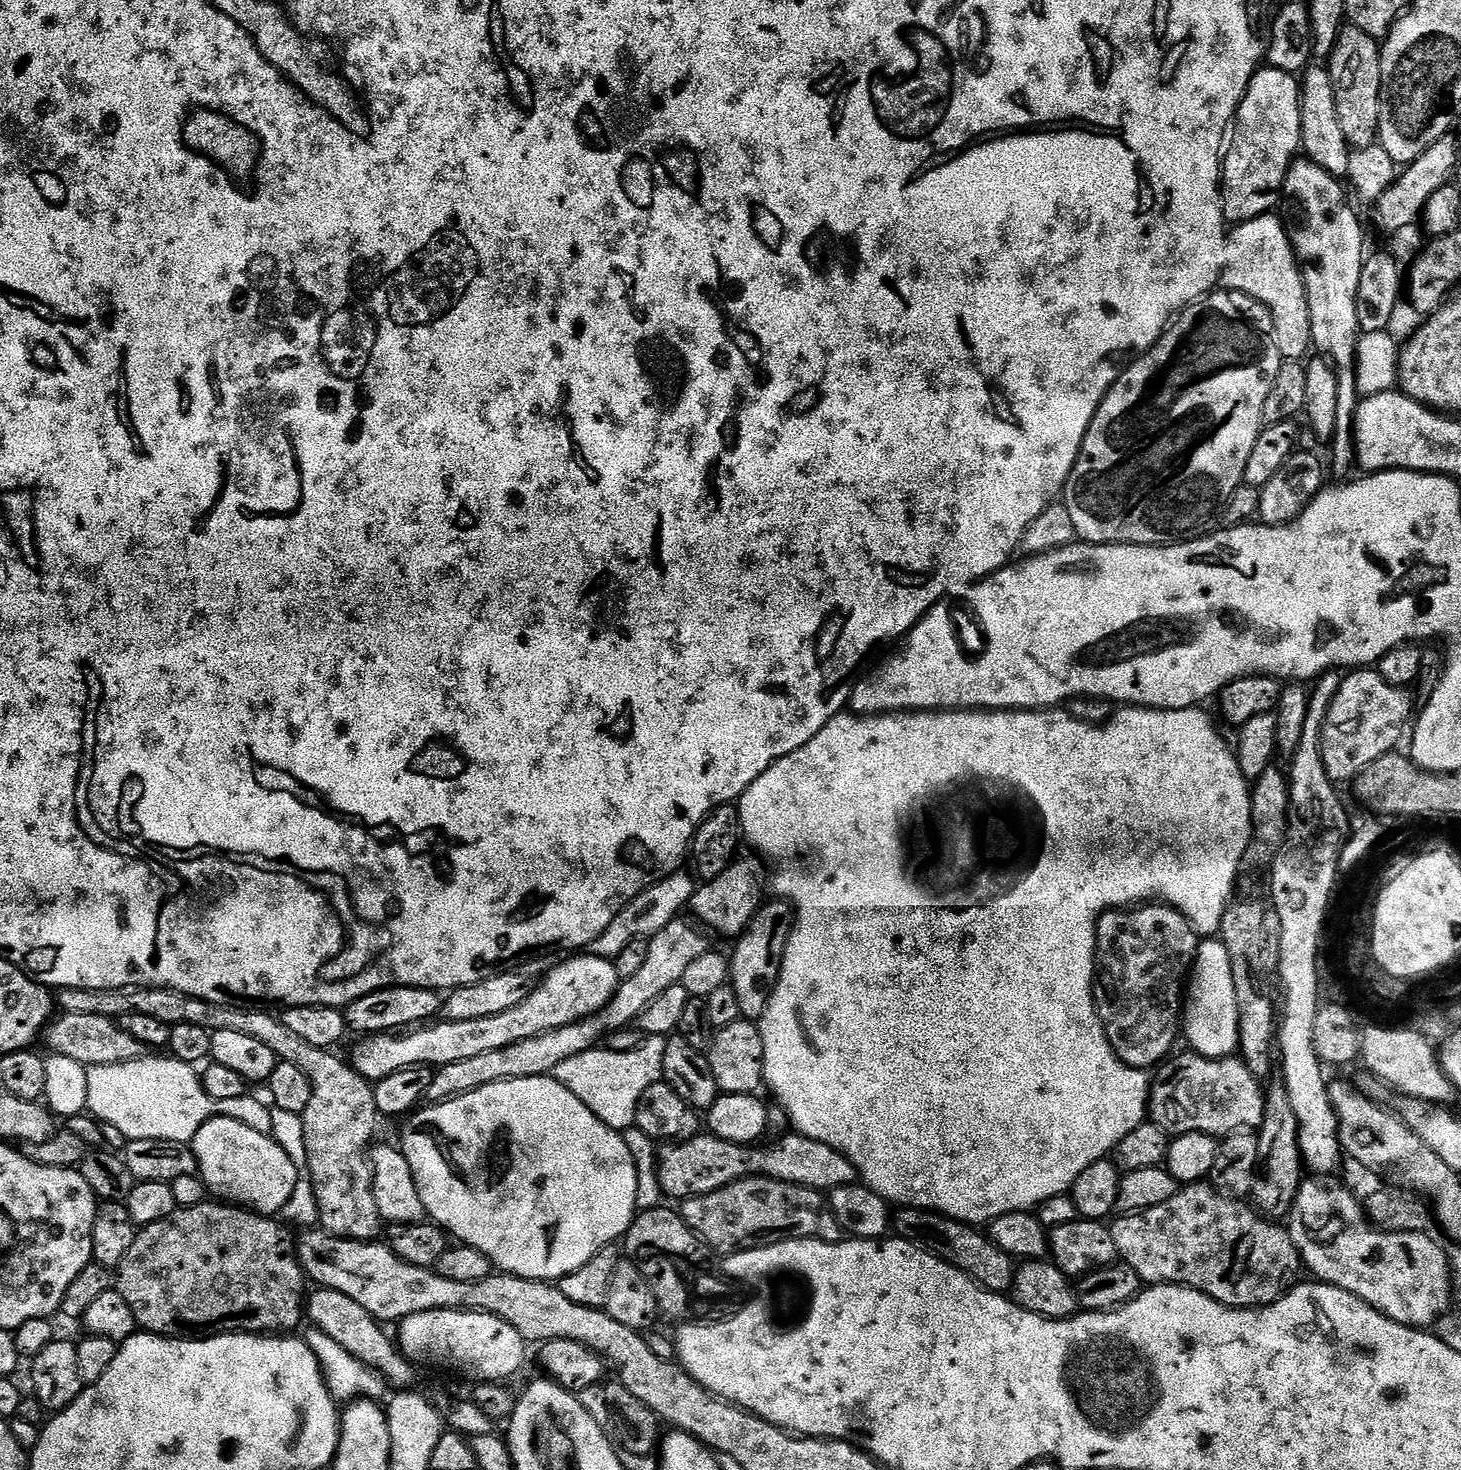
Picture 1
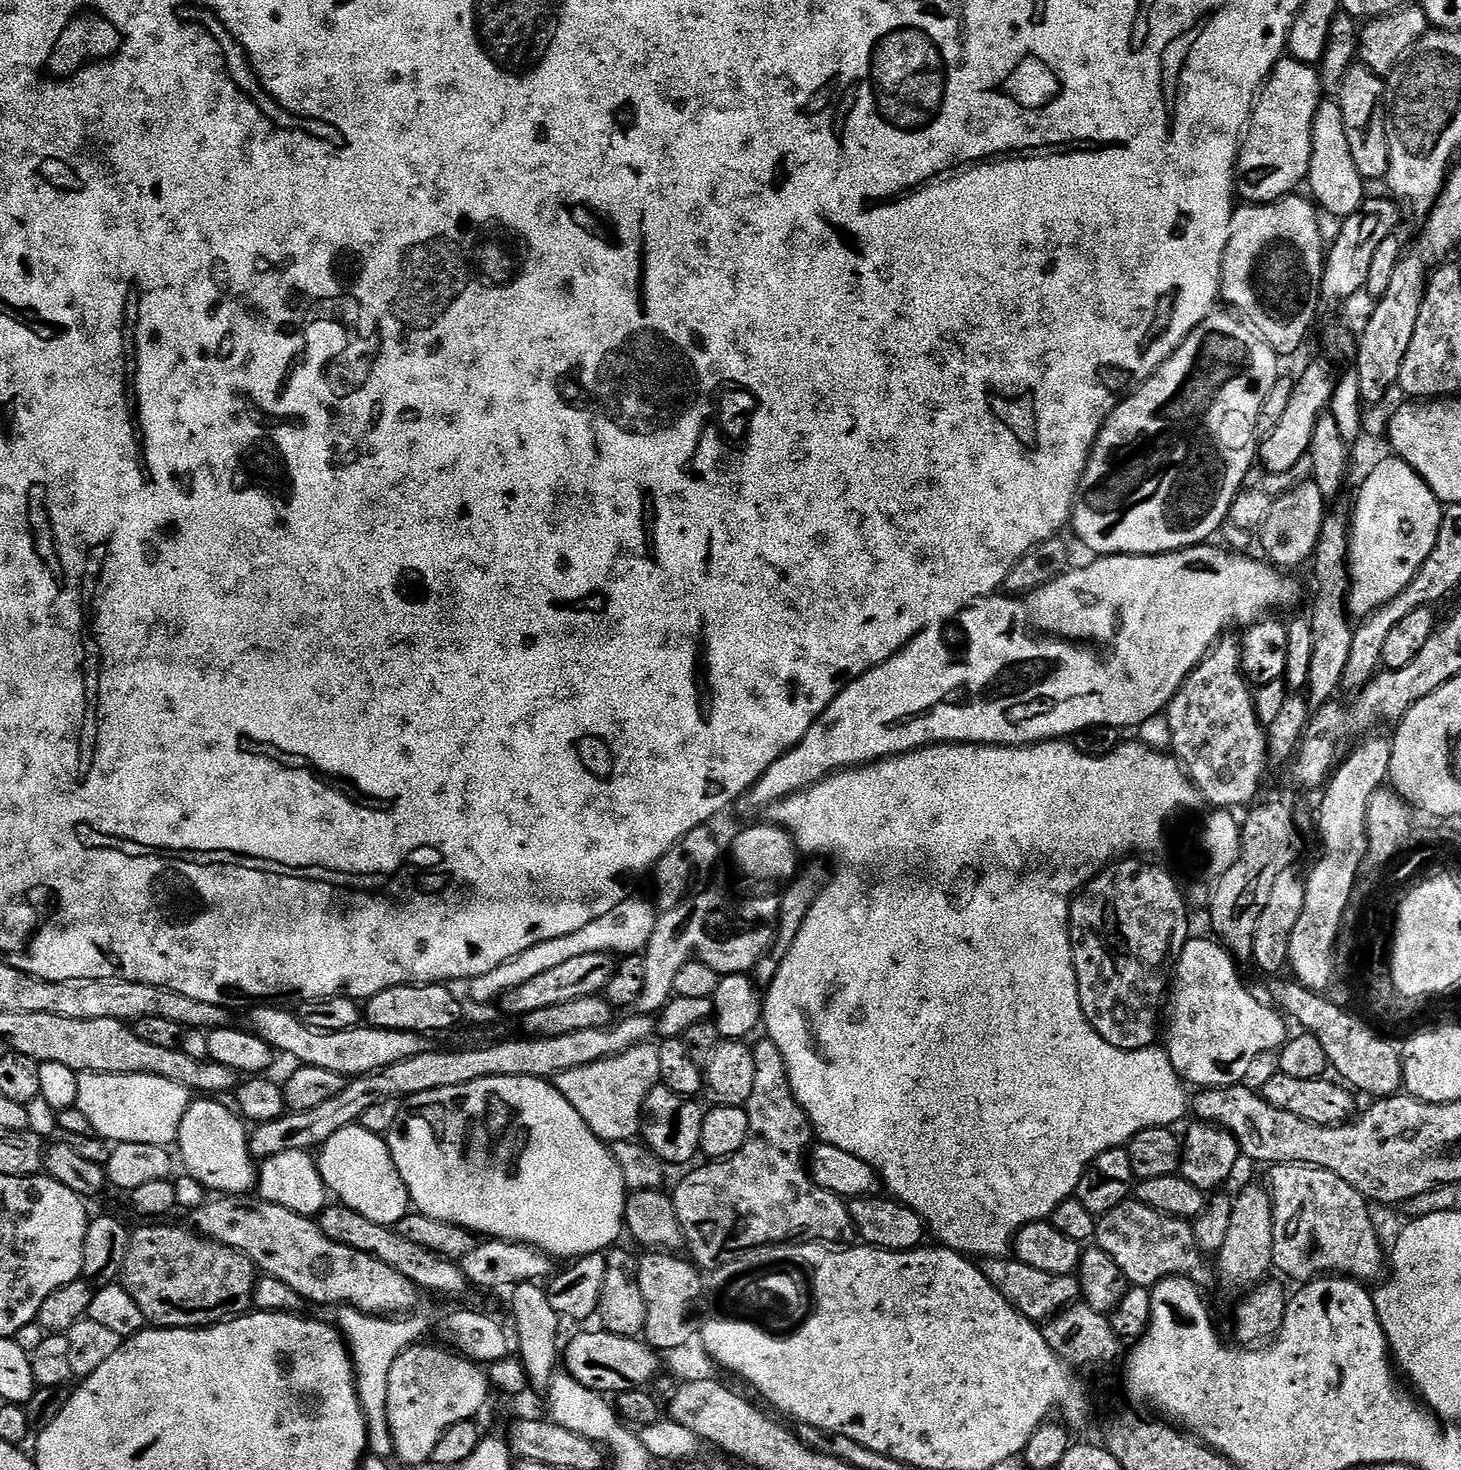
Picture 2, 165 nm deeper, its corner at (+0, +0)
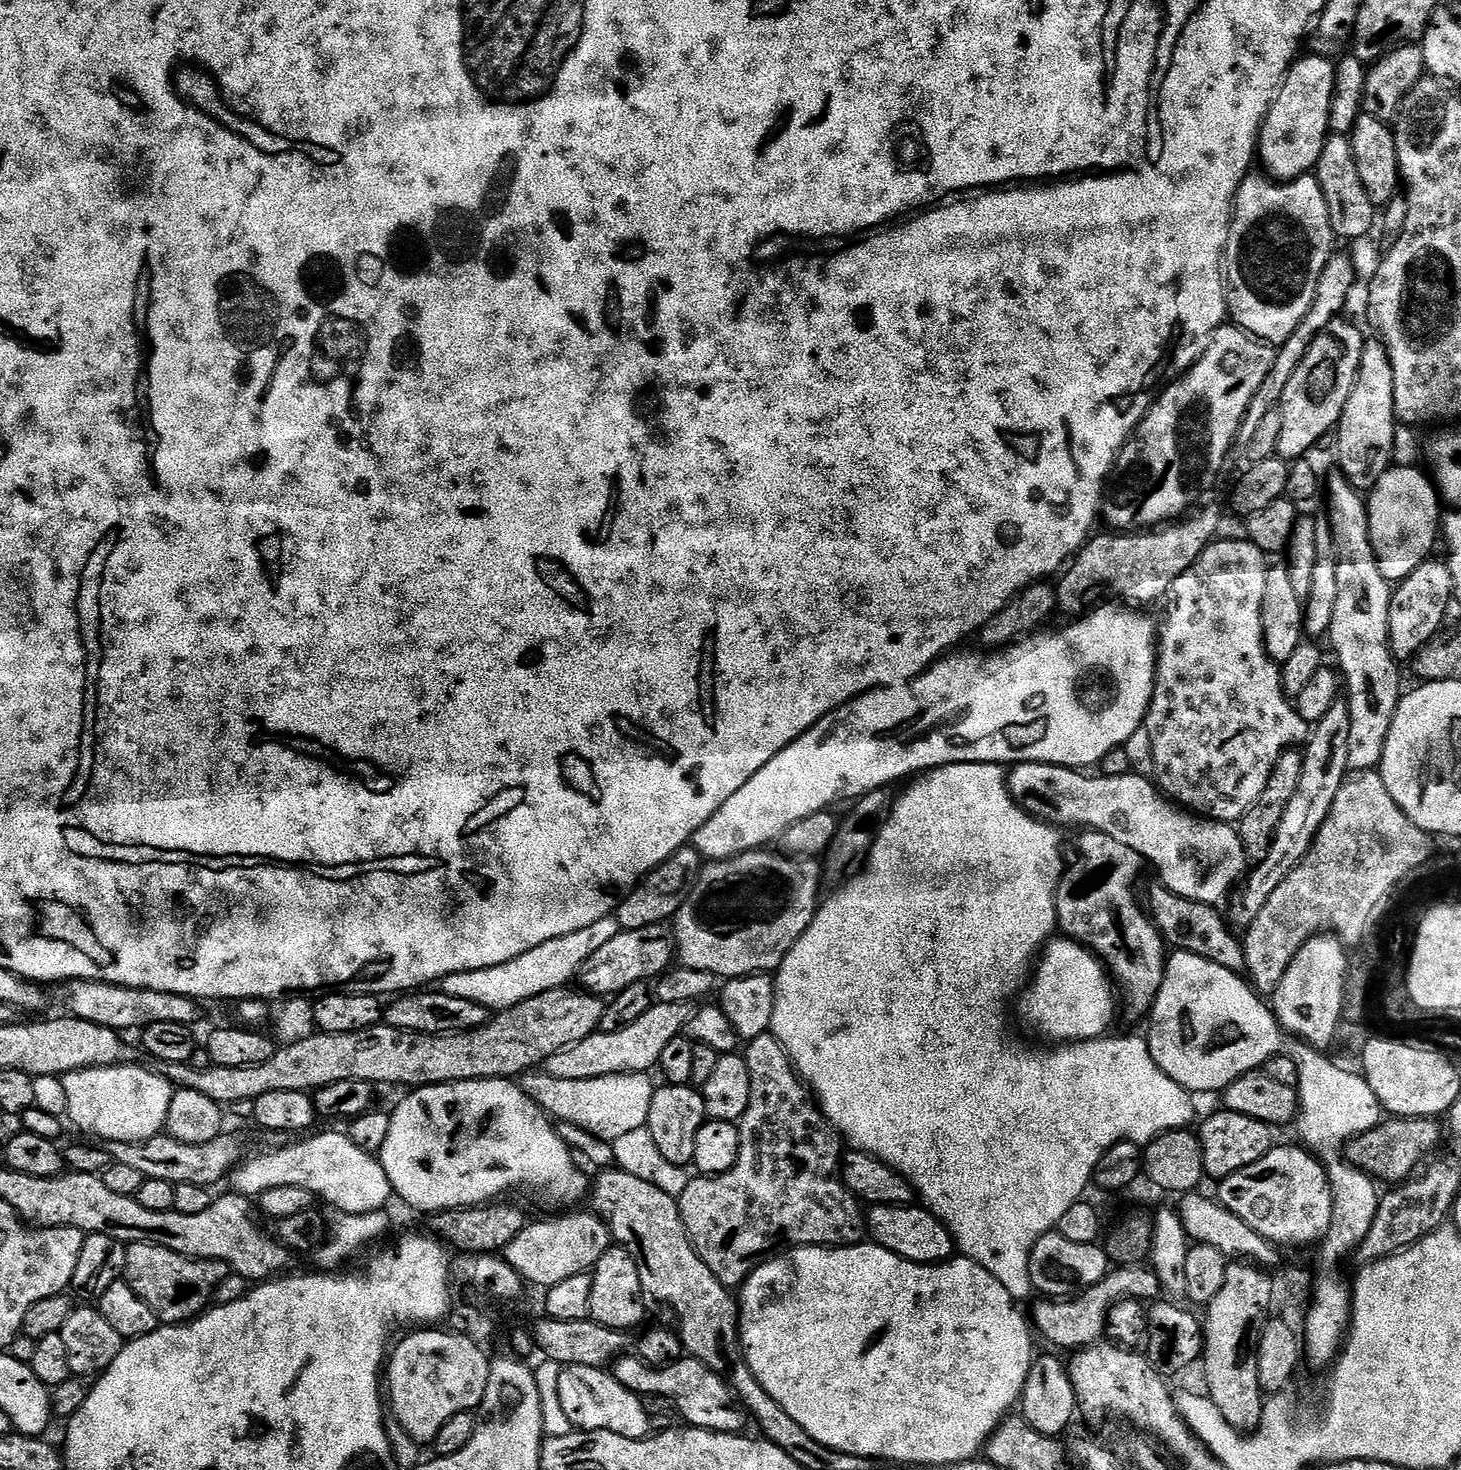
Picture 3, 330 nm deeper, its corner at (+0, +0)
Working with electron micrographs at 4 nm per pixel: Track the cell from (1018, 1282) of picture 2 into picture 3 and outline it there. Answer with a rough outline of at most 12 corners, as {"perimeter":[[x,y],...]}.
{"perimeter":[[1151,1267],[1109,1271],[1067,1298],[1040,1298],[1035,1331],[1056,1348],[1105,1339],[1120,1300],[1161,1295]]}

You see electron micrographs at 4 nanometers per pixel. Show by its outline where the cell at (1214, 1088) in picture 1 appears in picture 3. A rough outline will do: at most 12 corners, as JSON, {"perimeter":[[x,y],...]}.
{"perimeter":[[1388,1118],[1346,1148],[1362,1172],[1403,1184],[1442,1144],[1432,1118]]}

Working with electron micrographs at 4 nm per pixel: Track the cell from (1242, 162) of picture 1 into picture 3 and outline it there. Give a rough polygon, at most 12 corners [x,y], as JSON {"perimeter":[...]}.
{"perimeter":[[1304,54],[1260,128],[1280,182],[1315,169],[1328,141],[1336,65]]}

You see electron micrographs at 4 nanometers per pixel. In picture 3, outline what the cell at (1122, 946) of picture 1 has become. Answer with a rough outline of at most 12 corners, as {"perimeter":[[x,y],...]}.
{"perimeter":[[1084,830],[1056,922],[1143,1021],[1170,952],[1131,892],[1140,855]]}

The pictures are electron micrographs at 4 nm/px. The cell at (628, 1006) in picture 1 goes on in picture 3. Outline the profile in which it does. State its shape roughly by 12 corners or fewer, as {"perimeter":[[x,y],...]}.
{"perimeter":[[821,861],[705,863],[674,917],[683,967],[772,974],[816,917]]}

